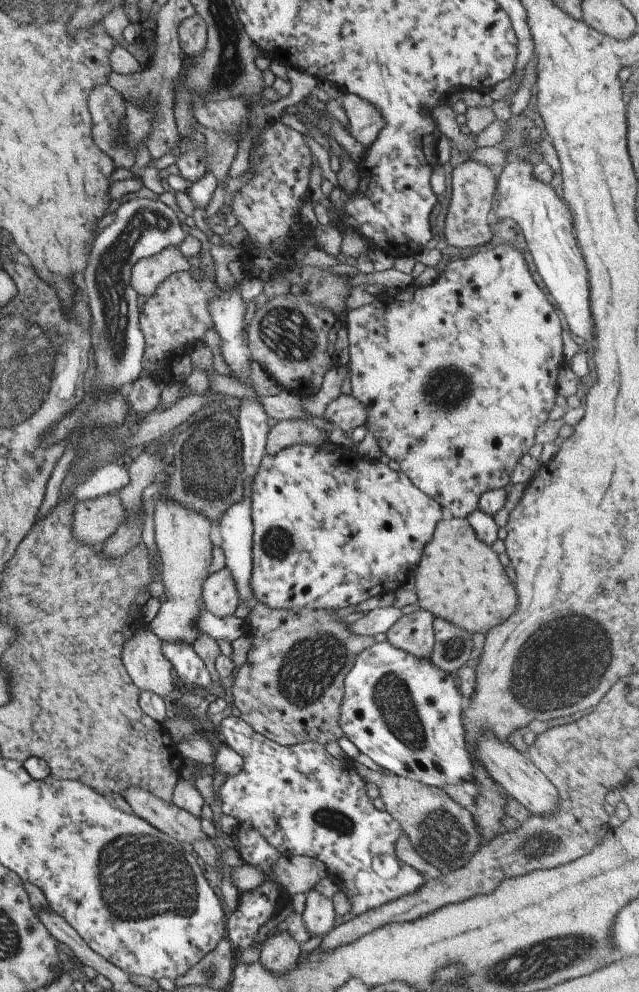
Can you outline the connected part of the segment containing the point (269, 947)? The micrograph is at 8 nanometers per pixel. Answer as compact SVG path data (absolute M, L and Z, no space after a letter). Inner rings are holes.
M287 930L277 931L263 942L259 960L268 972L284 976L298 964L300 945Z

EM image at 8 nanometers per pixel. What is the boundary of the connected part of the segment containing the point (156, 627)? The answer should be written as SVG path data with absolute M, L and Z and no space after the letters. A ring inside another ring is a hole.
M162 487L155 496L155 540L162 558L162 578L165 601L154 619L147 625L162 642L186 642L193 644L200 632L194 628L194 620L202 611L200 599L202 586L209 576L208 566L212 560L210 528L212 520L204 514L190 510L176 500L168 498ZM199 605L199 606L198 606Z

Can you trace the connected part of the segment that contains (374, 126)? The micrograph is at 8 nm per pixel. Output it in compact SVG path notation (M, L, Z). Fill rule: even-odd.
M342 93L339 100L348 117L350 134L366 148L376 142L378 134L384 128L384 116L362 97L352 93Z

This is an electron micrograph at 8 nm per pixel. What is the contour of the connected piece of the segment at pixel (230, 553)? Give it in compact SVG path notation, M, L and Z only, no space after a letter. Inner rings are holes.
M250 495L244 496L232 504L220 520L222 550L226 558L226 568L230 570L241 602L248 602L251 607L256 603L252 585L252 544L253 524L250 518Z

